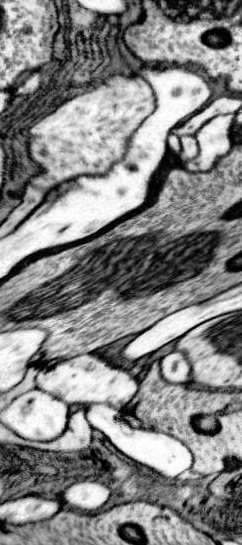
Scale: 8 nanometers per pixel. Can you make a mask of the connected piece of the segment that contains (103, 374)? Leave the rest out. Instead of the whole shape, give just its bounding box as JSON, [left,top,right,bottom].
[36,352,138,408]

